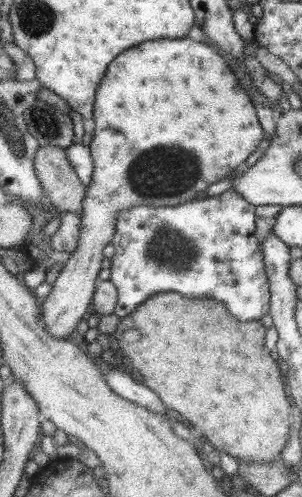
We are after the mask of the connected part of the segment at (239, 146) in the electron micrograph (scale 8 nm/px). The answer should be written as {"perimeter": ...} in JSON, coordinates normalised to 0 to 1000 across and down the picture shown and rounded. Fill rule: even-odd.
{"perimeter":[[[593,76],[593,80],[500,80],[500,85],[467,85],[414,105],[401,105],[361,133],[354,145],[334,161],[334,169],[321,173],[311,189],[311,207],[305,221],[301,270],[308,272],[301,288],[291,292],[298,314],[305,320],[308,340],[301,350],[301,366],[278,378],[278,394],[272,400],[272,423],[265,435],[262,479],[255,479],[255,495],[235,505],[235,515],[219,523],[215,537],[202,543],[192,559],[175,567],[175,575],[162,592],[142,602],[132,616],[132,640],[142,648],[142,660],[156,664],[156,672],[169,672],[175,680],[228,680],[228,674],[255,656],[255,650],[275,642],[275,632],[288,624],[295,606],[305,604],[311,575],[318,573],[328,543],[334,541],[334,521],[341,521],[341,497],[368,487],[374,465],[381,465],[381,439],[394,425],[424,423],[434,414],[589,414],[606,406],[642,402],[652,386],[675,386],[685,374],[719,366],[752,350],[765,352],[785,344],[791,330],[818,318],[831,306],[858,296],[858,288],[871,278],[871,262],[844,237],[844,221],[825,205],[825,193],[798,181],[798,173],[778,165],[772,145],[758,141],[758,133],[745,129],[745,121],[712,109],[705,97],[692,97],[685,89],[666,85],[639,85],[619,76]],[[500,302],[579,302],[579,310],[487,310]]]}

